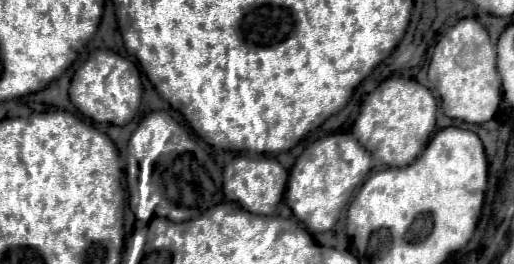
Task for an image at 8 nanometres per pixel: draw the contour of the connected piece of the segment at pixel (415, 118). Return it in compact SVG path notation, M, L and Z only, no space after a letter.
M391 77L367 95L361 107L361 119L353 125L353 135L381 163L389 167L405 167L429 143L431 133L435 131L435 111L437 101L427 87L415 79Z

